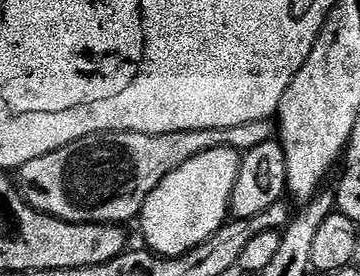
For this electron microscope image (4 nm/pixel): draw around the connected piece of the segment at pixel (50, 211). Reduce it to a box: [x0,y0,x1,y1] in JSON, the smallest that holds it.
[17,120,273,225]

